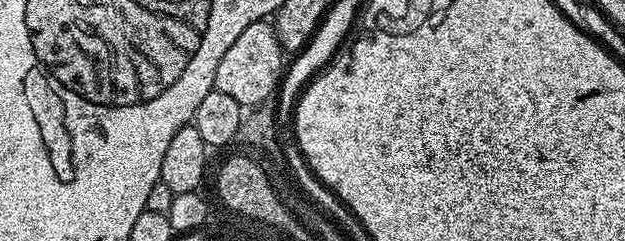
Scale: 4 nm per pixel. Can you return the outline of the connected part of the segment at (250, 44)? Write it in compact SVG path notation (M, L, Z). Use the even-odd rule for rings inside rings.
M262 20L251 24L235 39L235 44L227 48L223 60L219 60L219 69L215 71L213 88L239 100L242 108L254 108L270 101L278 89L283 77L281 66L283 51L272 21Z

